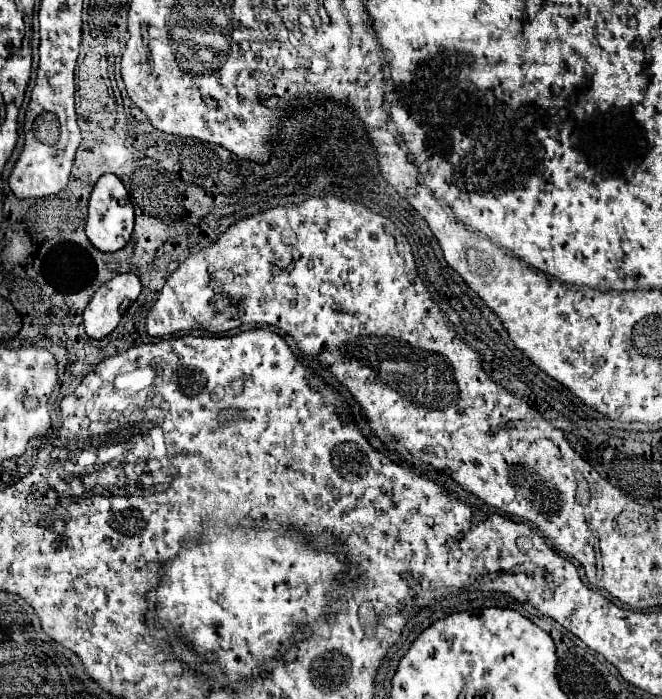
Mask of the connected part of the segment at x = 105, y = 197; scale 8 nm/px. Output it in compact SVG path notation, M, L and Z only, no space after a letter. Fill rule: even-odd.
M103 174L95 182L93 192L89 196L85 234L97 250L115 252L127 244L131 232L133 232L133 204L127 196L127 190L115 174Z

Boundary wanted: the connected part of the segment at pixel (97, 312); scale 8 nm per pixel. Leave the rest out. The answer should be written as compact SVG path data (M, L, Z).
M119 274L115 278L111 278L109 282L105 282L95 294L93 298L89 300L87 308L83 310L83 326L85 326L85 332L89 338L95 338L95 340L101 340L105 338L107 334L111 334L115 330L115 326L119 324L121 320L121 304L125 300L133 302L141 292L141 282L135 274Z

